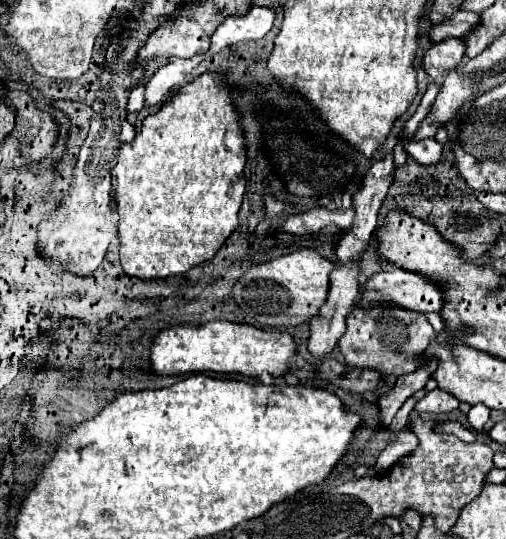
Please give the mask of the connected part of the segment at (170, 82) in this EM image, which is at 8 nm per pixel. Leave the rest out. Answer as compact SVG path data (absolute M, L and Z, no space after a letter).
M210 36L210 50L206 54L194 56L190 60L182 60L182 58L170 58L164 66L160 66L154 76L150 78L150 82L146 84L146 104L160 104L166 100L166 96L170 92L174 92L176 88L184 86L188 82L188 76L192 74L192 70L206 58L214 56L218 52L212 52L212 36Z

